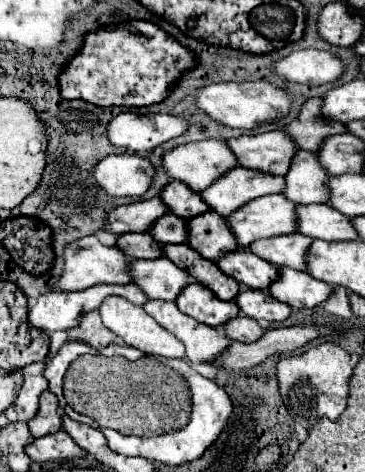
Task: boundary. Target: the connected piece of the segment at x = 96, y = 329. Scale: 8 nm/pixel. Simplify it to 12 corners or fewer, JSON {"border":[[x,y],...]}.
{"border":[[98,311],[68,329],[68,341],[104,349],[116,339]]}

